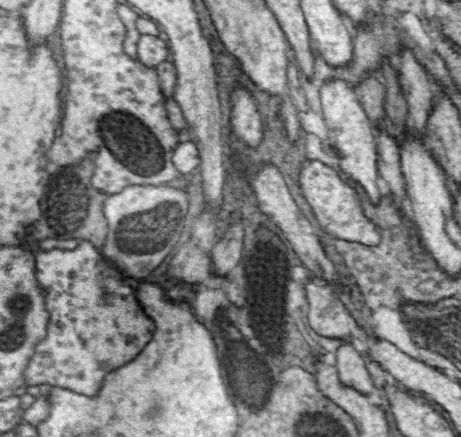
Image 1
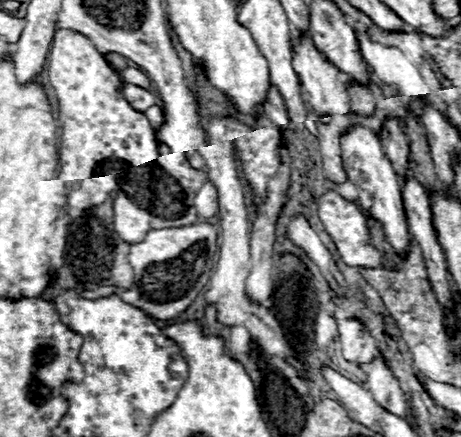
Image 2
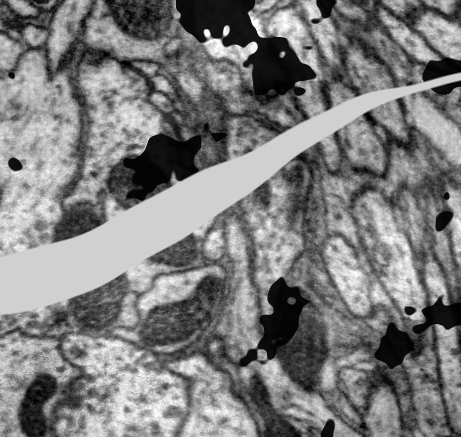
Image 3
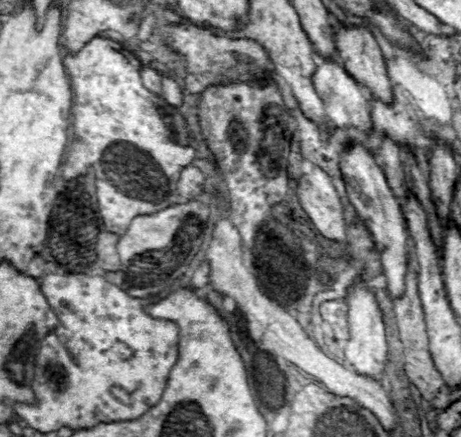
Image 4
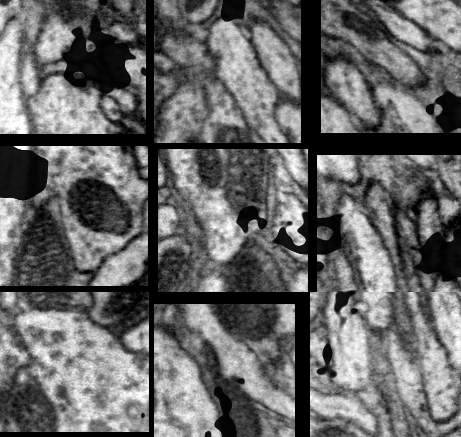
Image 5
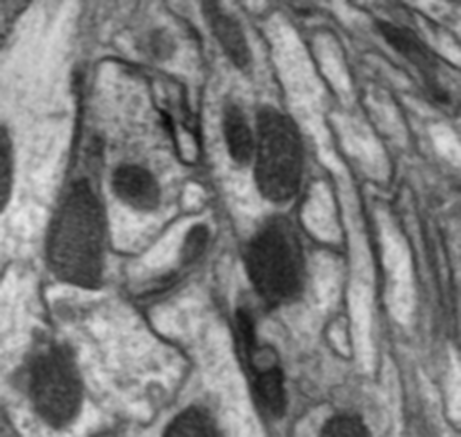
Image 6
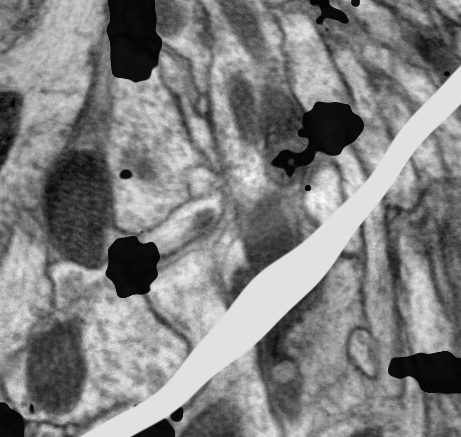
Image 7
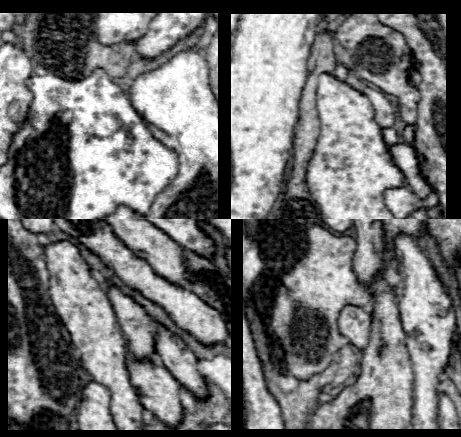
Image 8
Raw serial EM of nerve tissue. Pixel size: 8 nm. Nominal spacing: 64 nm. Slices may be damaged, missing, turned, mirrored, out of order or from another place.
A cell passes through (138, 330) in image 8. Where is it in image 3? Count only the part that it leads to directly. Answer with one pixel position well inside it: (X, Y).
(325, 32)

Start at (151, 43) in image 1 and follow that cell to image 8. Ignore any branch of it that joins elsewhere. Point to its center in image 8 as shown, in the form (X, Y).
(385, 114)

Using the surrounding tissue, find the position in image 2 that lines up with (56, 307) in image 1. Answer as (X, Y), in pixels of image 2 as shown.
(88, 357)

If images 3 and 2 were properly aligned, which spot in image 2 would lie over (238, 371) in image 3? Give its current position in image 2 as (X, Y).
(235, 326)

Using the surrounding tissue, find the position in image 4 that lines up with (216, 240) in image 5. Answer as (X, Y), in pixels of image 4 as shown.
(238, 204)

